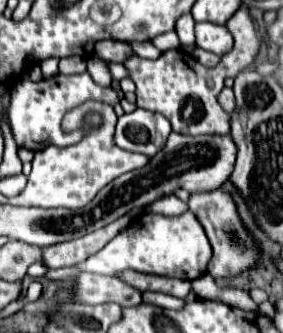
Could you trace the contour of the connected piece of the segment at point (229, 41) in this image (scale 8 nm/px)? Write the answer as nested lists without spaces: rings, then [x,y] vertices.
[[[199,22],[199,24],[195,24],[195,34],[197,34],[197,46],[213,52],[217,56],[227,54],[233,48],[233,36],[227,30],[227,26]]]

